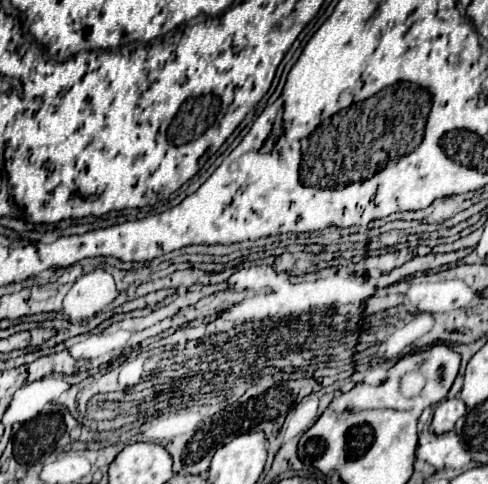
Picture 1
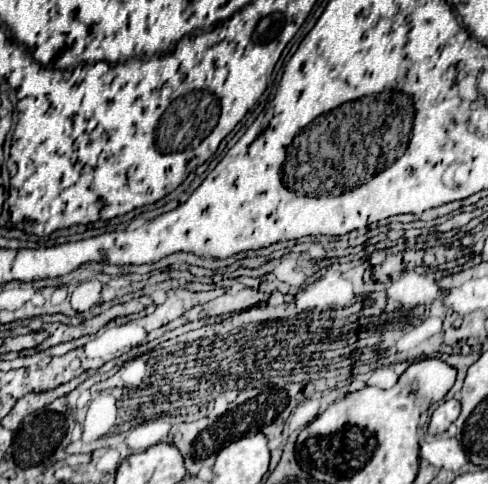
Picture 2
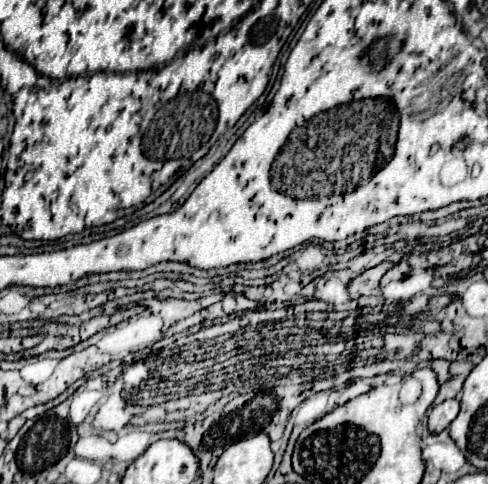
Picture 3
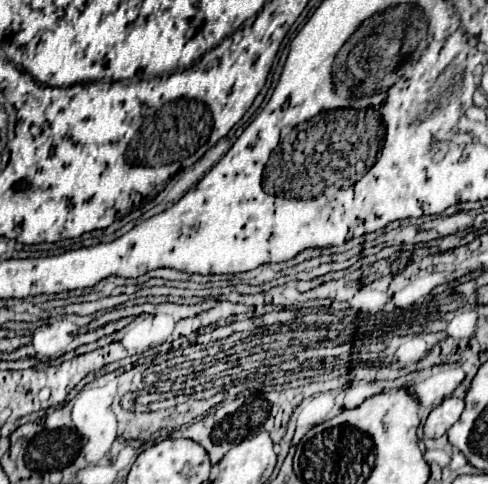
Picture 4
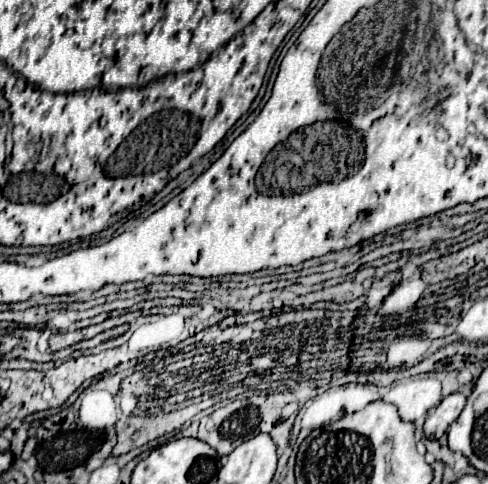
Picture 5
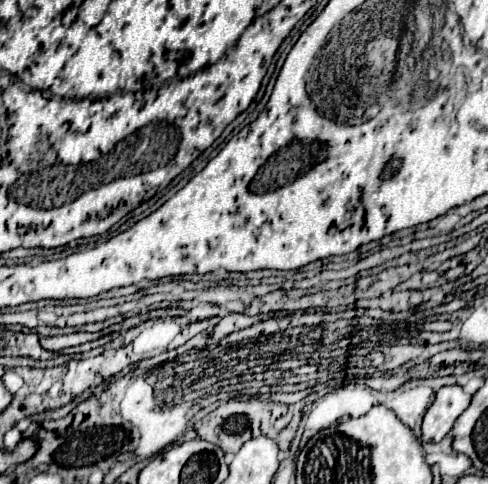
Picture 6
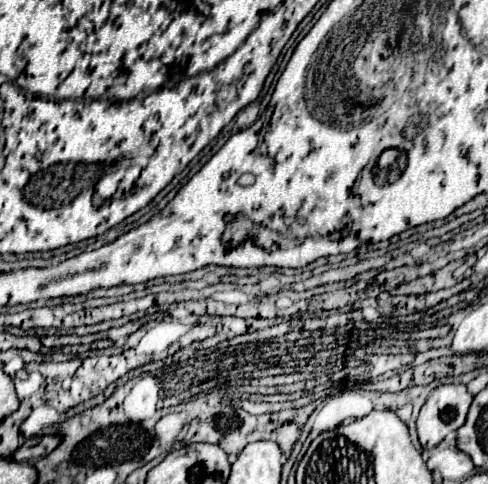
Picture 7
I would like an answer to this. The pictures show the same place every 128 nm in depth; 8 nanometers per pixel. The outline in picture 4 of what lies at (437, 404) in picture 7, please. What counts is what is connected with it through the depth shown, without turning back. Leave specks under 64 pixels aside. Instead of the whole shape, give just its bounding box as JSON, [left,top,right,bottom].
[424,396,464,438]

